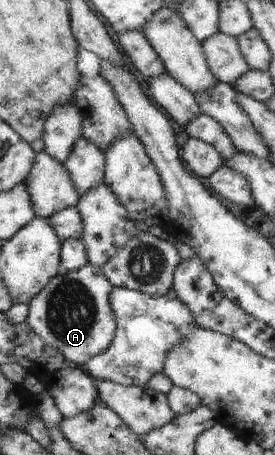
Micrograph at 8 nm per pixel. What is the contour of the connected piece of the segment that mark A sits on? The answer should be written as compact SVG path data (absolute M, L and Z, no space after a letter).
M86 263L82 268L70 272L61 271L53 276L37 296L27 304L28 312L25 323L47 345L55 348L71 366L82 367L90 357L104 352L110 346L115 333L115 320L110 310L108 295L111 284L102 276L98 267Z

